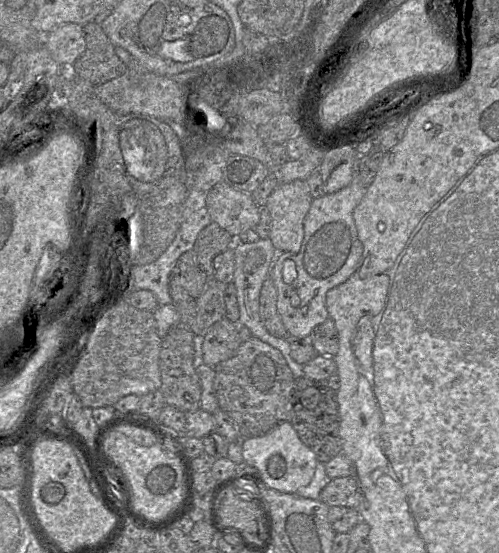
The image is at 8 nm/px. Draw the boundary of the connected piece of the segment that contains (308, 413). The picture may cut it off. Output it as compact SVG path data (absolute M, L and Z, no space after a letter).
M305 376L295 379L291 390L291 424L301 441L314 452L318 462L326 463L343 454L337 392L332 391L326 381Z

